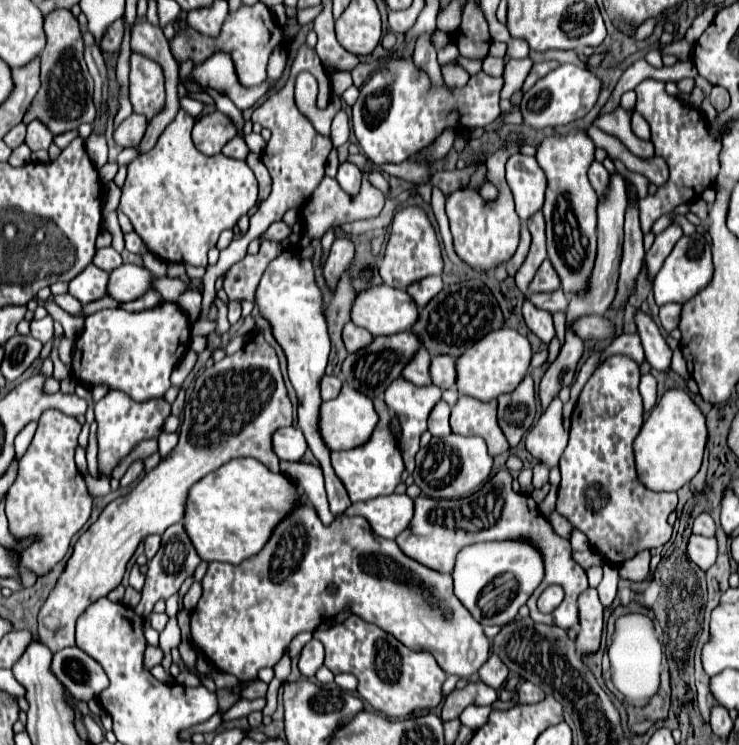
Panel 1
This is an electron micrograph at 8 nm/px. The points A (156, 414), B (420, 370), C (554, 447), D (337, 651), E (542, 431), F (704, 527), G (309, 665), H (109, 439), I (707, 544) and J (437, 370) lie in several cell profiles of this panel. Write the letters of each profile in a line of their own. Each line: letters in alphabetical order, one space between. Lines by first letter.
A H
B
C E
D
F
G
I
J

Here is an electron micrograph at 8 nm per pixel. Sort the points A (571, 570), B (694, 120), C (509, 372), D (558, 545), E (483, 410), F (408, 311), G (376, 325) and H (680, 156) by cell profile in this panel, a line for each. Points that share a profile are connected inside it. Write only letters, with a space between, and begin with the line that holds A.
A D
B H
C
E
F G

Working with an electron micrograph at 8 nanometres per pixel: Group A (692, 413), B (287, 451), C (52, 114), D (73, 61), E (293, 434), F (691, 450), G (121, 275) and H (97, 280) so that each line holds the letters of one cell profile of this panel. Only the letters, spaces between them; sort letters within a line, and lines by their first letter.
A F
B E
C D
G
H

